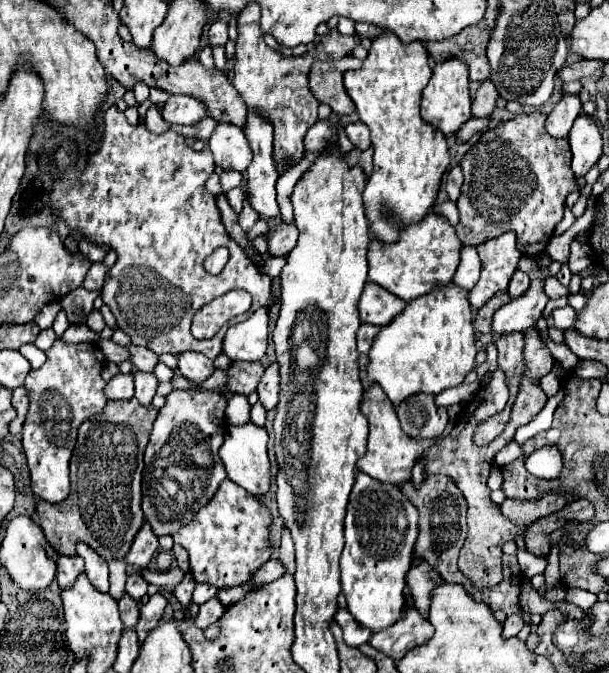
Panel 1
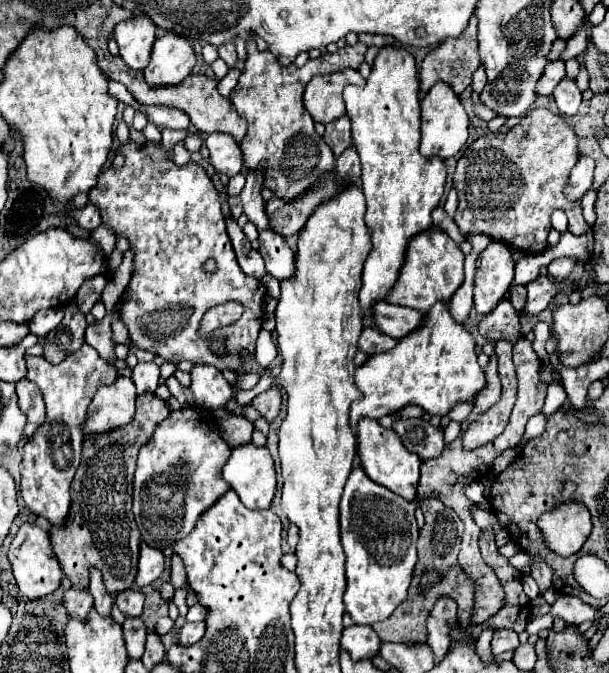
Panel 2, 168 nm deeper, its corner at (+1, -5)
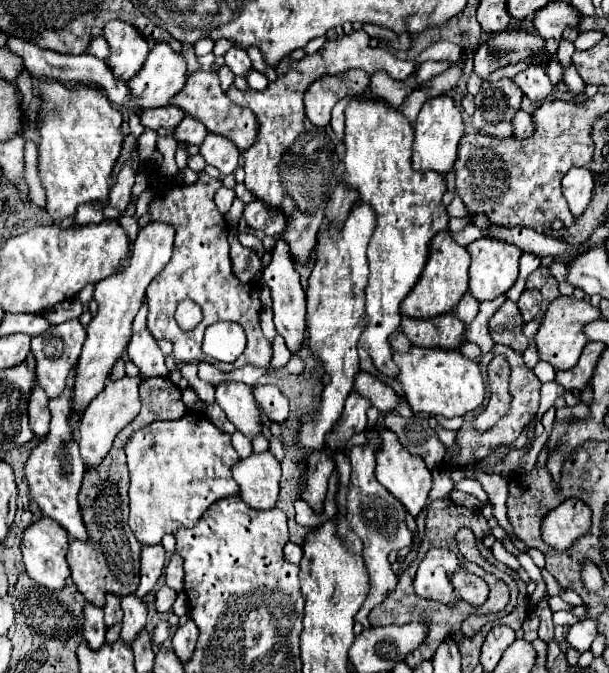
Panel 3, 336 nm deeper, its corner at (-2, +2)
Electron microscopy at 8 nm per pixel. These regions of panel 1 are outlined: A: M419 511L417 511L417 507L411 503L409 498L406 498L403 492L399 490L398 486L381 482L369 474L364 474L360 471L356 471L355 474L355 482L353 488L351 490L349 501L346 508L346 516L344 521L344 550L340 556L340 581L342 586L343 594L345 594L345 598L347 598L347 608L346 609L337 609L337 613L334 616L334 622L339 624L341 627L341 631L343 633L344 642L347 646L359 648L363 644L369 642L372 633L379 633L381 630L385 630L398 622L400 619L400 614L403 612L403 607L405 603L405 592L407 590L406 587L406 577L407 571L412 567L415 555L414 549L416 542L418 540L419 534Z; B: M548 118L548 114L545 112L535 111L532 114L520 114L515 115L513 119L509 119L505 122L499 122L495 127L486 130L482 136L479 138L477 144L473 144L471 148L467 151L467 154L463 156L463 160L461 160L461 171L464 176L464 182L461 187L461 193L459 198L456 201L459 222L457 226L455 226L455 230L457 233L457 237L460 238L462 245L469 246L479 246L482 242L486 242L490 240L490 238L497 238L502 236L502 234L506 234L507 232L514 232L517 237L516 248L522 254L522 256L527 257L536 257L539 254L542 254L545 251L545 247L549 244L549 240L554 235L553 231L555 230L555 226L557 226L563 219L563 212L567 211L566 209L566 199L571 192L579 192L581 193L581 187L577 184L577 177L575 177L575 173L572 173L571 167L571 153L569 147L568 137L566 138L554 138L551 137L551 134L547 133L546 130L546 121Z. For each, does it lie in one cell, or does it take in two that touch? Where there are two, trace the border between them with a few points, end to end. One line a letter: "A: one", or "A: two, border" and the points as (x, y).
A: two, border (346, 608), (358, 622), (371, 633)
B: one

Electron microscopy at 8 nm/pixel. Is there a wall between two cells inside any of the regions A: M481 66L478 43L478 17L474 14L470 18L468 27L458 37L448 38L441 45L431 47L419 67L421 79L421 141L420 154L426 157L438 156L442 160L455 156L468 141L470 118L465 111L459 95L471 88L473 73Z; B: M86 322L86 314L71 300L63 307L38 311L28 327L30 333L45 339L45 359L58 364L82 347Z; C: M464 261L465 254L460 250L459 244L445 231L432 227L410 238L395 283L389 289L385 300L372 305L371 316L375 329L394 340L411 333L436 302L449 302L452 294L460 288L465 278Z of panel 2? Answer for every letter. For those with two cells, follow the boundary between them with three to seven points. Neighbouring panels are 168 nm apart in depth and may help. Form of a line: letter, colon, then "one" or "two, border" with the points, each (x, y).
A: two, border (422, 95), (437, 80), (446, 81), (458, 95)
B: two, border (62, 307), (61, 320), (44, 338)
C: two, border (385, 300), (394, 304), (409, 306), (423, 314)

